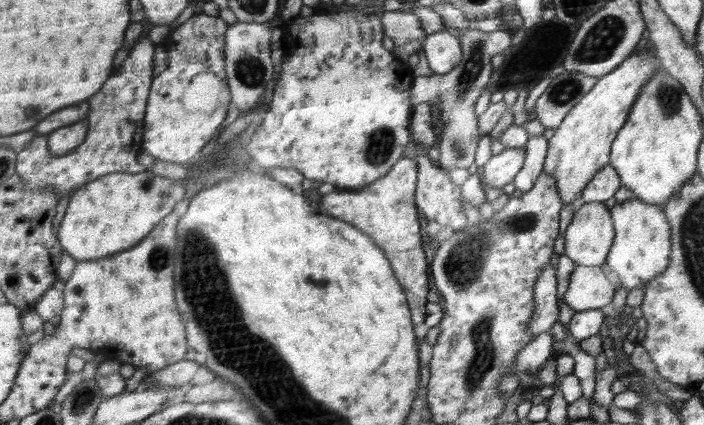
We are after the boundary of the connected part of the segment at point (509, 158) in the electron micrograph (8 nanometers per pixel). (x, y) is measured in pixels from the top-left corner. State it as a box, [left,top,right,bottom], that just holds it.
[480,148,524,189]

